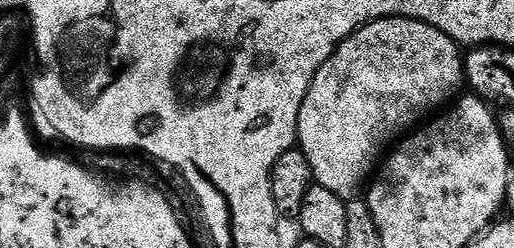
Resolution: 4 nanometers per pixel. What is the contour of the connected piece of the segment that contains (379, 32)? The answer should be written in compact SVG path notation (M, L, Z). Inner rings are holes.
M379 18L378 21L371 22L365 26L361 26L359 30L355 30L354 33L332 53L330 60L326 60L326 64L322 64L322 68L314 76L314 80L306 92L306 100L302 100L302 112L298 112L298 128L296 129L298 149L306 156L306 160L310 160L310 172L312 173L313 183L322 188L330 188L330 192L334 192L342 199L351 199L353 195L355 195L352 193L354 193L360 185L363 187L365 183L373 177L374 171L377 169L378 163L381 161L385 151L387 151L401 135L411 131L413 127L425 117L423 114L426 113L427 110L432 110L431 112L439 111L441 107L457 93L455 90L458 89L459 86L462 86L463 82L464 58L462 57L461 47L453 38L446 36L438 28L434 28L430 24L419 22L413 18Z

